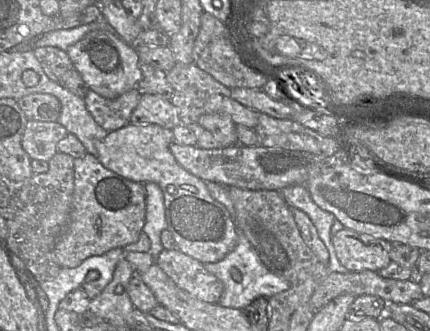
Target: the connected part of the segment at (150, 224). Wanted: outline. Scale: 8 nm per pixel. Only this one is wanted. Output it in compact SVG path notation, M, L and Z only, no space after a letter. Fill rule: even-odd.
M150 182L144 184L146 191L146 218L143 232L151 242L149 253L156 258L164 250L161 242L161 232L167 228L163 192L159 185Z

